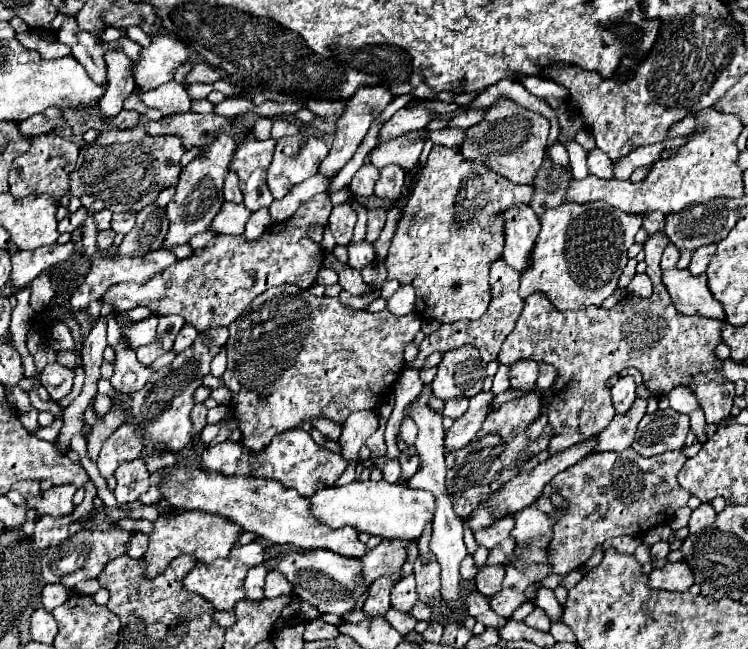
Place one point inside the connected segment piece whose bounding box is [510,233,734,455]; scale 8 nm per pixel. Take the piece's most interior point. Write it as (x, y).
(587, 347)

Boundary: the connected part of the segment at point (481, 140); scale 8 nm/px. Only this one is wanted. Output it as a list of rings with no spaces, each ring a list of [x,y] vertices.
[[[498,99],[494,107],[486,109],[484,119],[468,129],[464,143],[458,147],[464,159],[484,163],[488,171],[510,179],[512,183],[534,185],[536,171],[542,165],[542,153],[546,149],[546,139],[550,131],[550,121],[540,113],[528,111],[510,99]]]

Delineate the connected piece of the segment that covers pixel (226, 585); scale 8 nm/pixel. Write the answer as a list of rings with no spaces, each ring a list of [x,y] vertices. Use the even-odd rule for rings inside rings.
[[[236,543],[236,547],[232,547],[228,559],[218,557],[212,563],[198,563],[182,579],[182,585],[184,585],[184,589],[188,589],[192,593],[198,593],[206,601],[210,601],[214,605],[214,609],[230,611],[236,605],[236,601],[240,601],[244,597],[244,577],[246,577],[248,567],[258,565],[262,561],[264,561],[264,545],[258,545],[258,543],[240,545],[240,543]]]

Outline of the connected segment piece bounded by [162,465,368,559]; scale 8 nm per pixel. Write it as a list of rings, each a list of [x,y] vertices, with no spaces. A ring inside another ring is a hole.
[[[174,465],[166,483],[162,485],[162,495],[172,509],[202,509],[208,513],[222,515],[246,531],[260,535],[266,541],[284,545],[292,543],[300,549],[330,549],[348,557],[364,557],[368,553],[366,545],[358,539],[358,531],[350,525],[340,529],[330,529],[312,517],[308,511],[308,499],[292,489],[282,487],[272,479],[258,477],[224,477],[218,473],[202,471],[200,467],[180,467]]]

